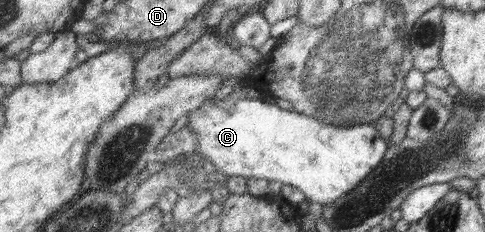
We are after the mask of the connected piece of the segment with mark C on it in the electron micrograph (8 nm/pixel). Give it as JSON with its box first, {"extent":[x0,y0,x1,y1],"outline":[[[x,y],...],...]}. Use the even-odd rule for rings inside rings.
{"extent":[185,97,389,206],"outline":[[[269,97],[246,98],[234,103],[234,107],[230,109],[222,109],[218,101],[221,100],[211,100],[210,106],[204,112],[191,113],[185,126],[197,135],[198,151],[211,162],[216,171],[231,177],[279,181],[299,189],[308,201],[317,202],[322,206],[347,194],[365,176],[369,176],[382,162],[389,147],[386,139],[369,124],[347,127],[325,124],[315,117],[294,110],[285,111]]]}

